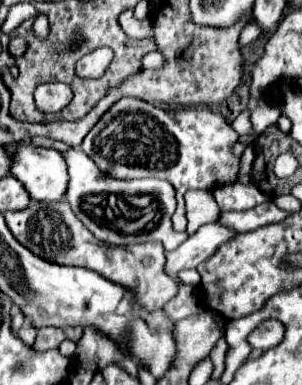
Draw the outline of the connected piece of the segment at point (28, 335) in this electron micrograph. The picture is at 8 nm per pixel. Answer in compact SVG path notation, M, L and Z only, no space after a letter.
M25 320L25 324L23 324L21 330L19 330L19 338L21 338L25 344L33 344L35 334L37 334L37 328L35 328L29 320Z

